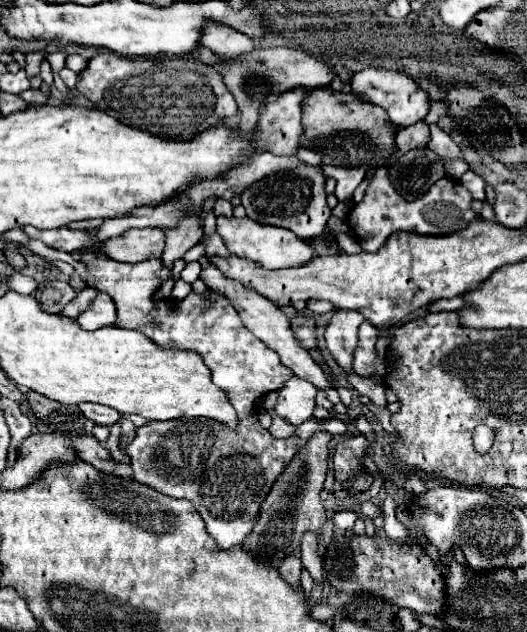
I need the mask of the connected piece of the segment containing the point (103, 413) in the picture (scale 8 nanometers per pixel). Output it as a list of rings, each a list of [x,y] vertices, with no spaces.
[[[79,404],[81,412],[85,414],[87,420],[95,422],[95,424],[103,424],[103,426],[111,426],[115,422],[121,420],[121,414],[109,406],[99,406],[99,404]]]

